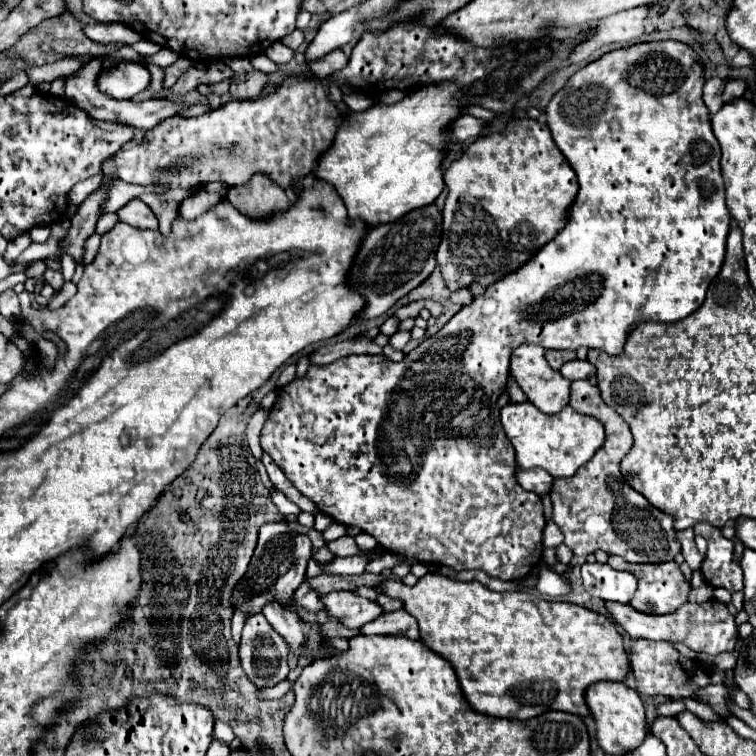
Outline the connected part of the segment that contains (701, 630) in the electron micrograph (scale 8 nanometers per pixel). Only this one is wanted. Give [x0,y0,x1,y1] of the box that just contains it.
[606,601,738,655]

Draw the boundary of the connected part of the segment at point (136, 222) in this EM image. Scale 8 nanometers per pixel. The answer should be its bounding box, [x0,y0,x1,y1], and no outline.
[118,199,158,229]

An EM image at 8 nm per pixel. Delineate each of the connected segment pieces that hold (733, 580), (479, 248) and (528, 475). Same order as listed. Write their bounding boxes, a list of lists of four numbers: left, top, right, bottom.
[[694,521,742,591],[436,117,578,291],[516,469,554,495]]

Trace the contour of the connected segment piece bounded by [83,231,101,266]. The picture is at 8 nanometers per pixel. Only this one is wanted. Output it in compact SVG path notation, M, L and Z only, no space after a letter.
M95 231L92 236L88 238L88 240L85 243L85 254L84 254L84 261L83 265L87 265L88 263L91 263L99 249L101 242L101 236Z

